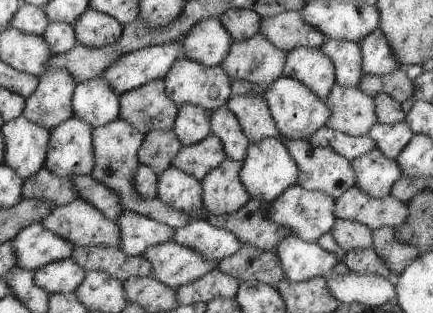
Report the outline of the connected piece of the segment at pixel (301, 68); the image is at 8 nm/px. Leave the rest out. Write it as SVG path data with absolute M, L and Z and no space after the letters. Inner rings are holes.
M294 48L288 52L282 76L308 86L322 101L328 97L335 83L335 67L331 59L319 49Z

